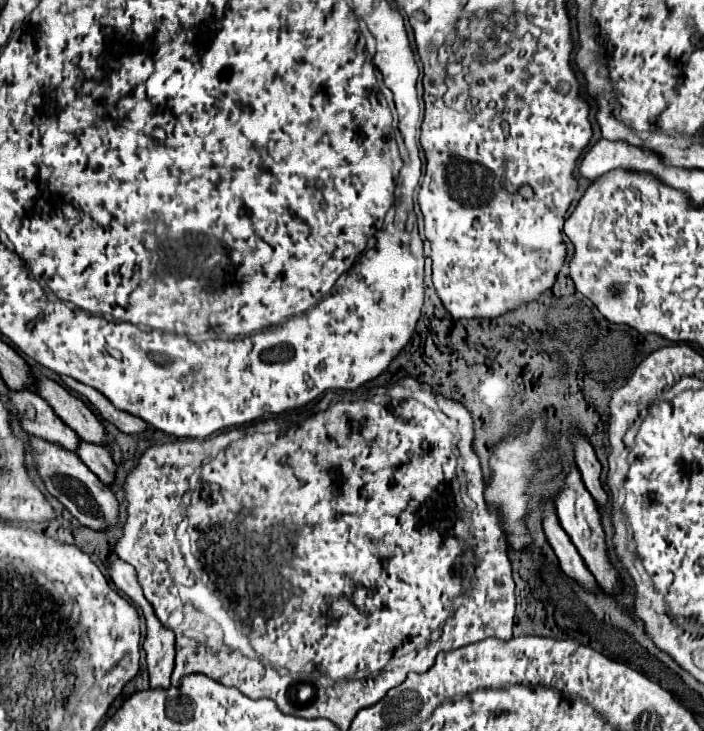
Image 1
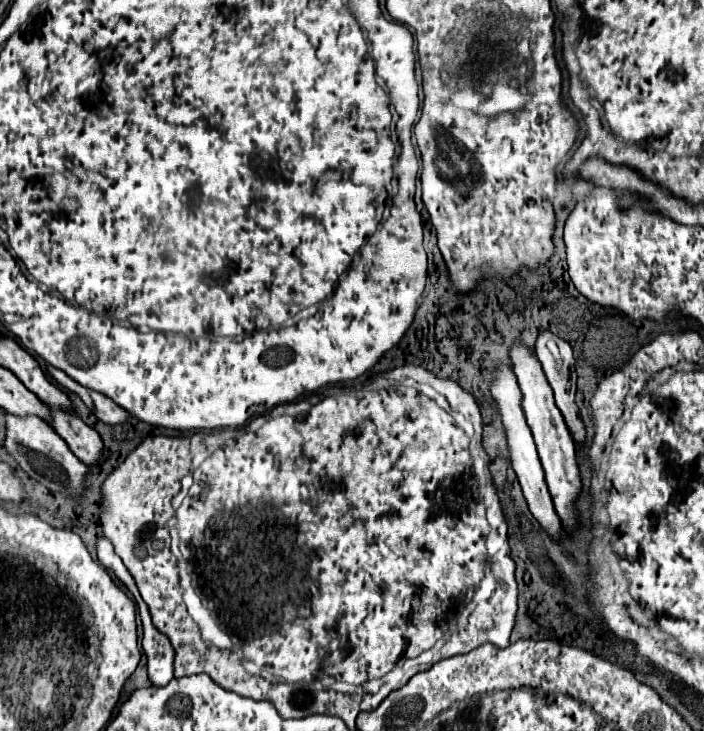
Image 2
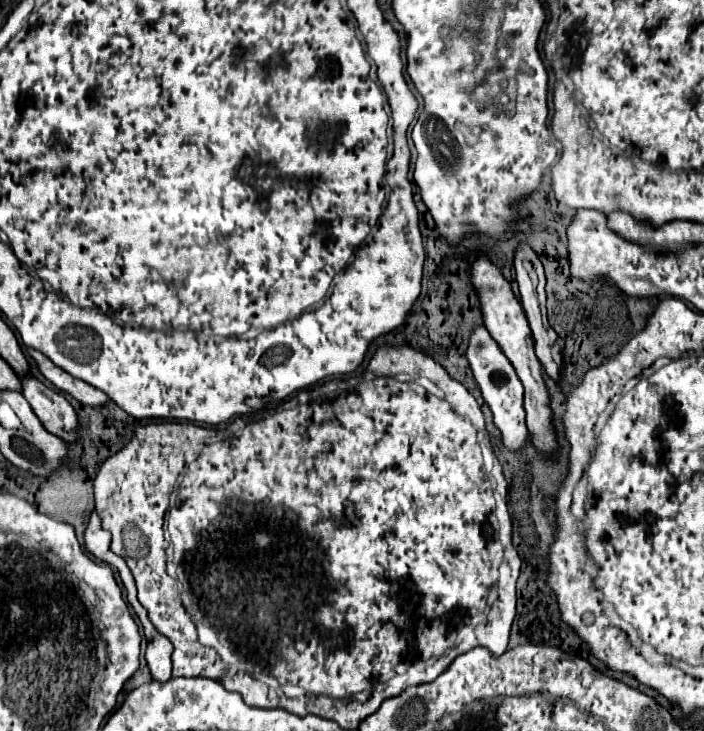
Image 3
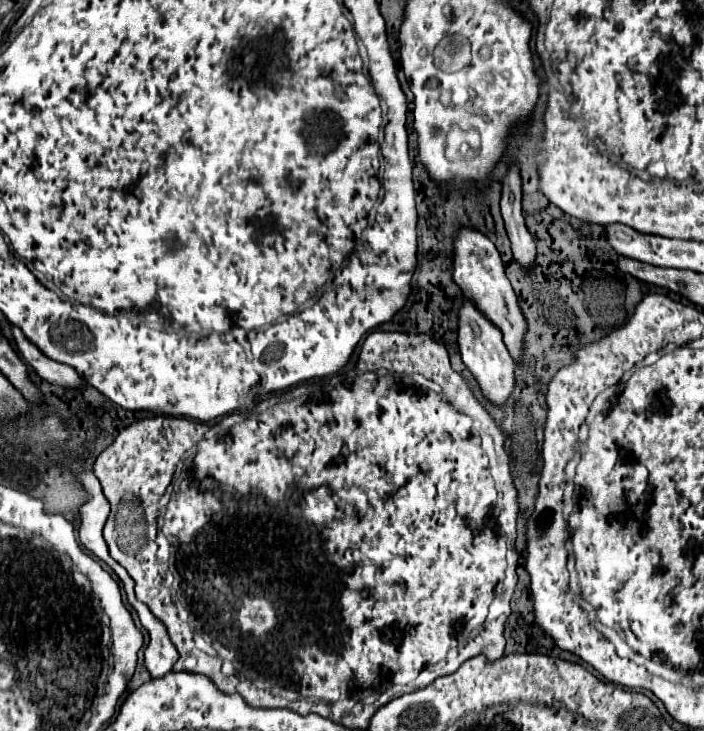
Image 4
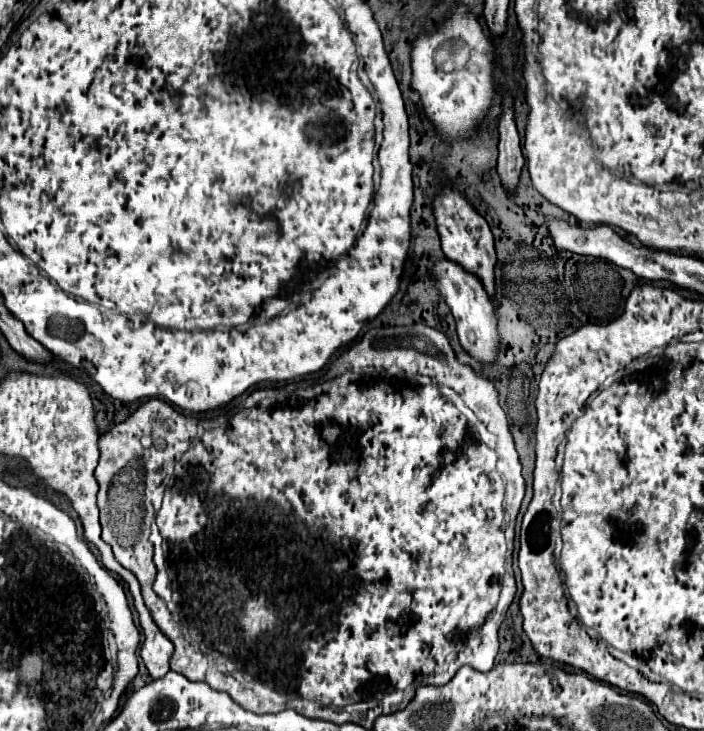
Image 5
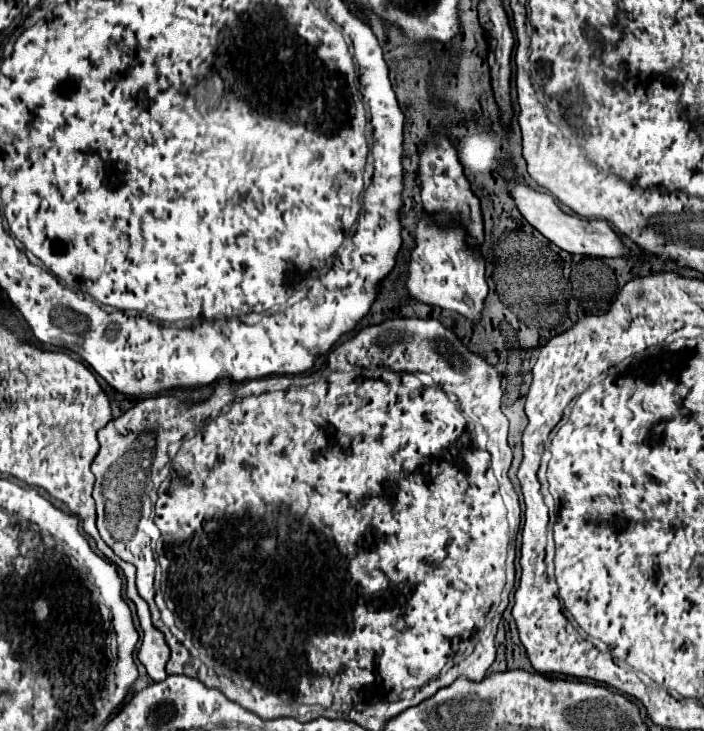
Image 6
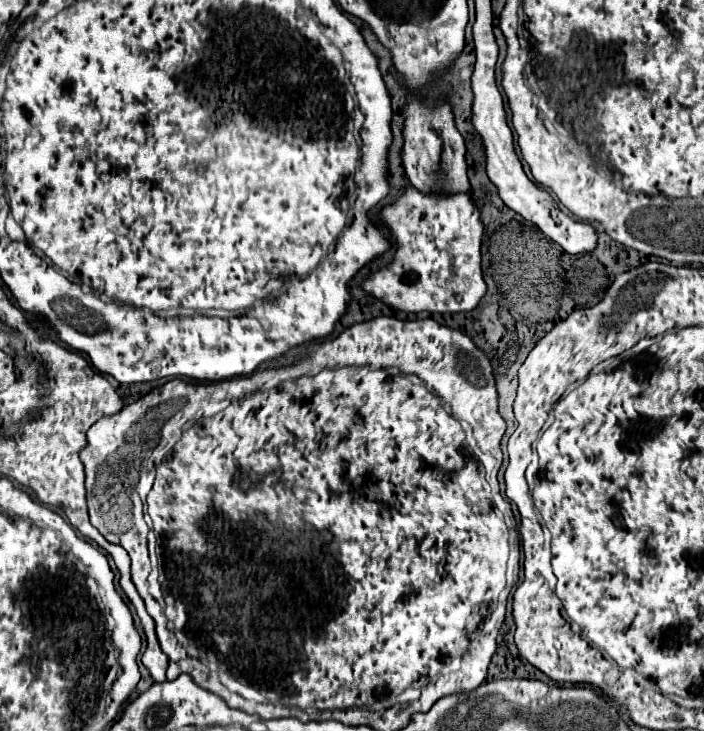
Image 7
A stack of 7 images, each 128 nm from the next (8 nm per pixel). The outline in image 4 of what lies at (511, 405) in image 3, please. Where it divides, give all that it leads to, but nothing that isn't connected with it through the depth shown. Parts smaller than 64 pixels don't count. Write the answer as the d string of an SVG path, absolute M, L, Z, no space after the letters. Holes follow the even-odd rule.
M466 300L464 308L460 308L460 330L458 330L457 342L460 346L462 360L468 366L468 370L474 374L474 378L478 380L484 398L490 400L494 406L504 408L516 386L516 378L514 378L516 362L508 354L508 350L502 342L500 330L496 326L492 326L484 318L484 314L480 310L476 310L476 306L470 300Z

